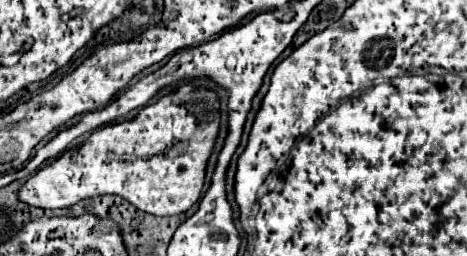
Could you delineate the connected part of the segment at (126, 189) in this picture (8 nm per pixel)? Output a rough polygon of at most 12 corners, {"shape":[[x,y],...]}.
{"shape":[[195,86],[95,130],[21,186],[39,208],[201,198],[219,130]]}

